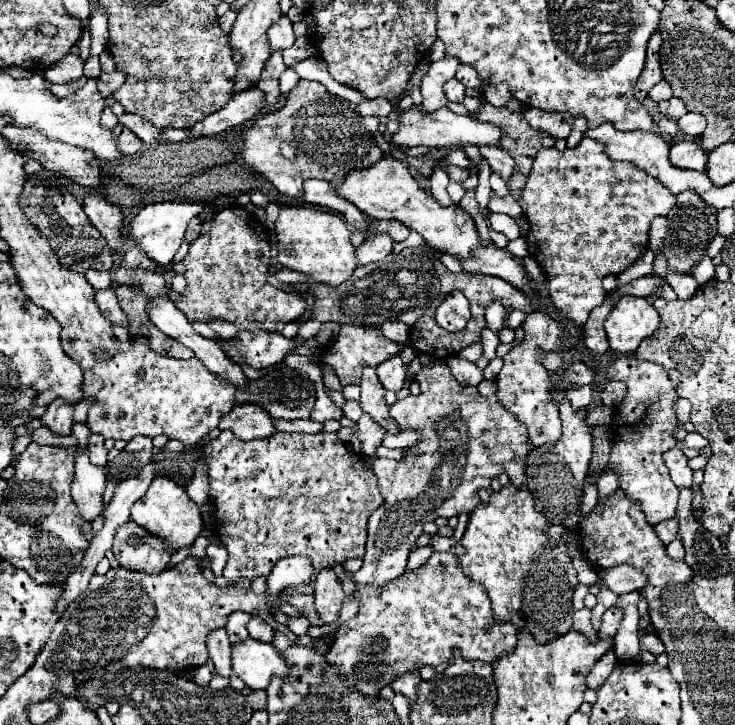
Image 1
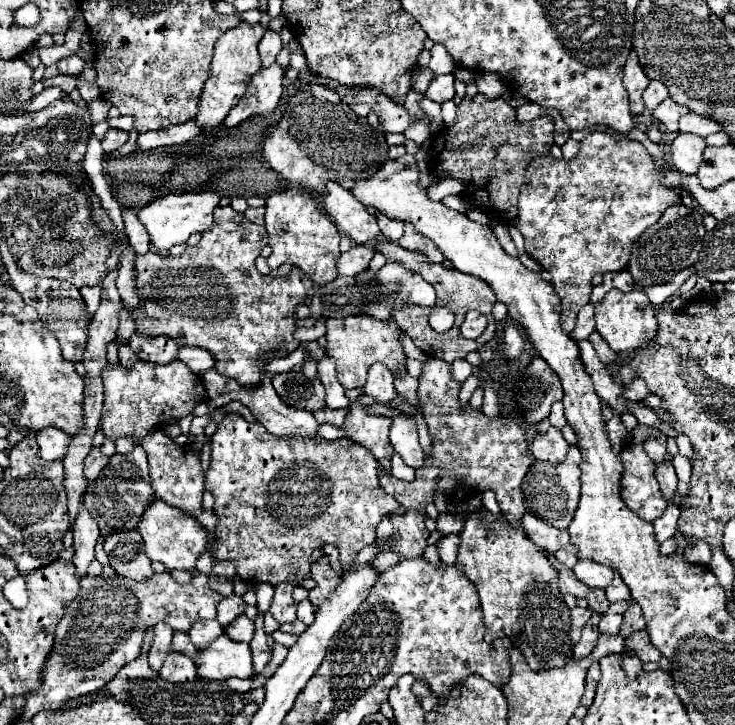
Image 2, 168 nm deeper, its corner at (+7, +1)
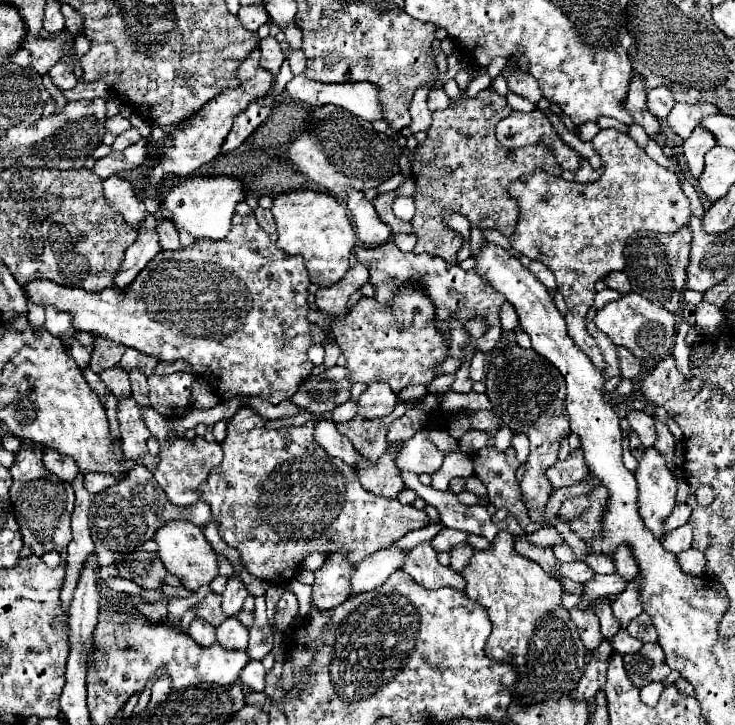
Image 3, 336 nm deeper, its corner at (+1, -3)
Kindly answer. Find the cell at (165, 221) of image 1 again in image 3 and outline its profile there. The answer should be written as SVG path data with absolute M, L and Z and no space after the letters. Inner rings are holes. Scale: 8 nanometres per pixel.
M193 177L183 185L175 187L165 199L163 207L171 211L171 221L177 231L189 233L191 237L207 237L207 239L223 239L231 229L231 217L235 213L235 205L245 199L243 183L231 177Z

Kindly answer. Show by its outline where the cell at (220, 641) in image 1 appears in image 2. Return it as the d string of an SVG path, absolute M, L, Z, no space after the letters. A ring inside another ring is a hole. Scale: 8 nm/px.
M195 621L187 635L195 643L195 647L209 647L209 643L223 635L223 631L217 621Z

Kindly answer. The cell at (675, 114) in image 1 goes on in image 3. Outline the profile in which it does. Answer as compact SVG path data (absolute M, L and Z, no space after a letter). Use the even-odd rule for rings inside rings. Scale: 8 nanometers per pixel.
M675 103L673 111L667 117L669 127L681 137L687 139L691 131L699 125L699 121L711 113L717 113L713 105L687 105L687 103Z

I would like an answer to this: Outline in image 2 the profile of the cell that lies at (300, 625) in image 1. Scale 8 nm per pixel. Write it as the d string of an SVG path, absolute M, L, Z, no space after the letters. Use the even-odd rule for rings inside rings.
M283 583L283 585L275 585L275 595L271 601L271 613L279 623L291 623L297 619L295 615L295 599L293 599L293 583Z

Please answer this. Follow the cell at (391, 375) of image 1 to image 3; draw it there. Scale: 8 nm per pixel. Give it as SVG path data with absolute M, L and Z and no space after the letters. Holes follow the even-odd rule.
M375 381L363 391L359 405L361 405L359 415L363 417L369 417L369 419L385 417L395 409L397 395L391 391L387 381Z

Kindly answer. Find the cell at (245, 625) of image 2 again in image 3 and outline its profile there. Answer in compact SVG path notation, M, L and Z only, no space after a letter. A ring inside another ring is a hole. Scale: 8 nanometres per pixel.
M235 617L225 619L219 627L217 627L217 641L225 647L225 649L239 649L239 651L247 651L247 641L249 641L249 629Z

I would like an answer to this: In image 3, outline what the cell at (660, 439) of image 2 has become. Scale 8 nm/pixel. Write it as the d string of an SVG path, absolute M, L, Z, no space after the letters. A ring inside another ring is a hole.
M631 411L627 419L629 419L631 429L639 435L643 447L653 447L653 443L657 441L657 431L655 431L653 417L647 415L645 411Z

